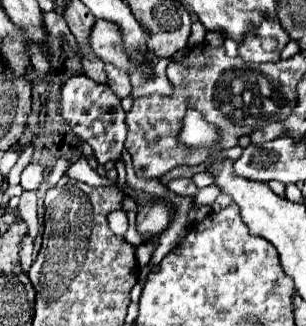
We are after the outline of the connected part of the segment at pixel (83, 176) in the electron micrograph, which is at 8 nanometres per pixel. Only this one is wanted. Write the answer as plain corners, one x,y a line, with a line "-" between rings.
81,157
77,162
72,163
65,175
70,179
79,180
94,187
104,185
115,186
117,183
117,178
109,179
100,177
97,171
90,167
88,160
85,157

